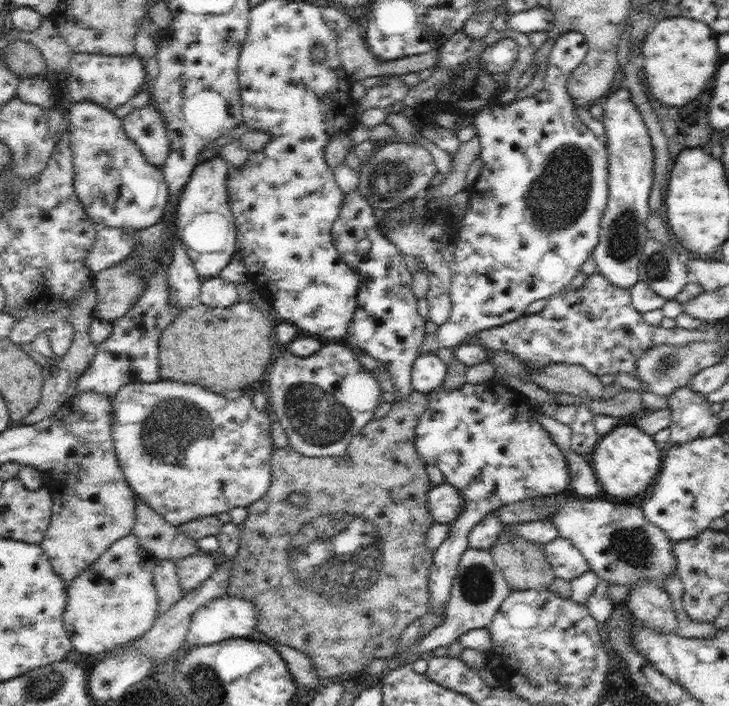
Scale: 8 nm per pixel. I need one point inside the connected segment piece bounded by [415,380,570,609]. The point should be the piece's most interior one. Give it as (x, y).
(485, 439)

